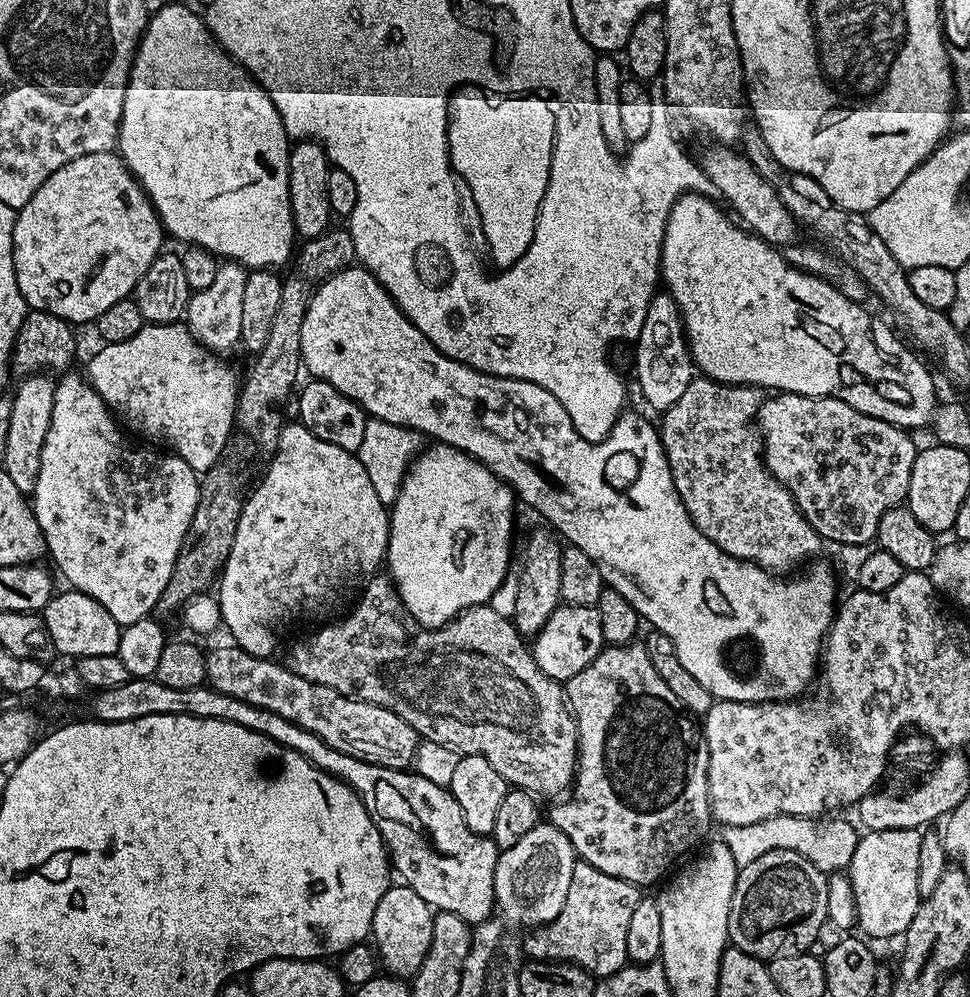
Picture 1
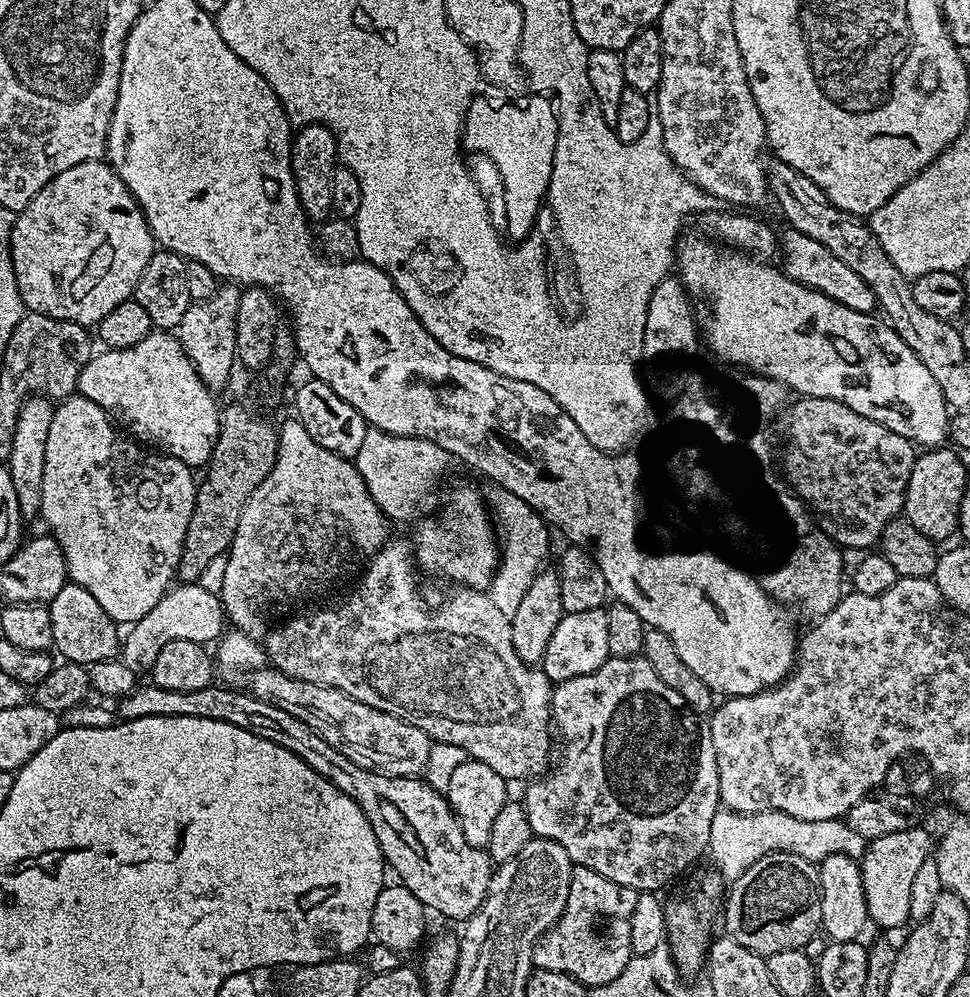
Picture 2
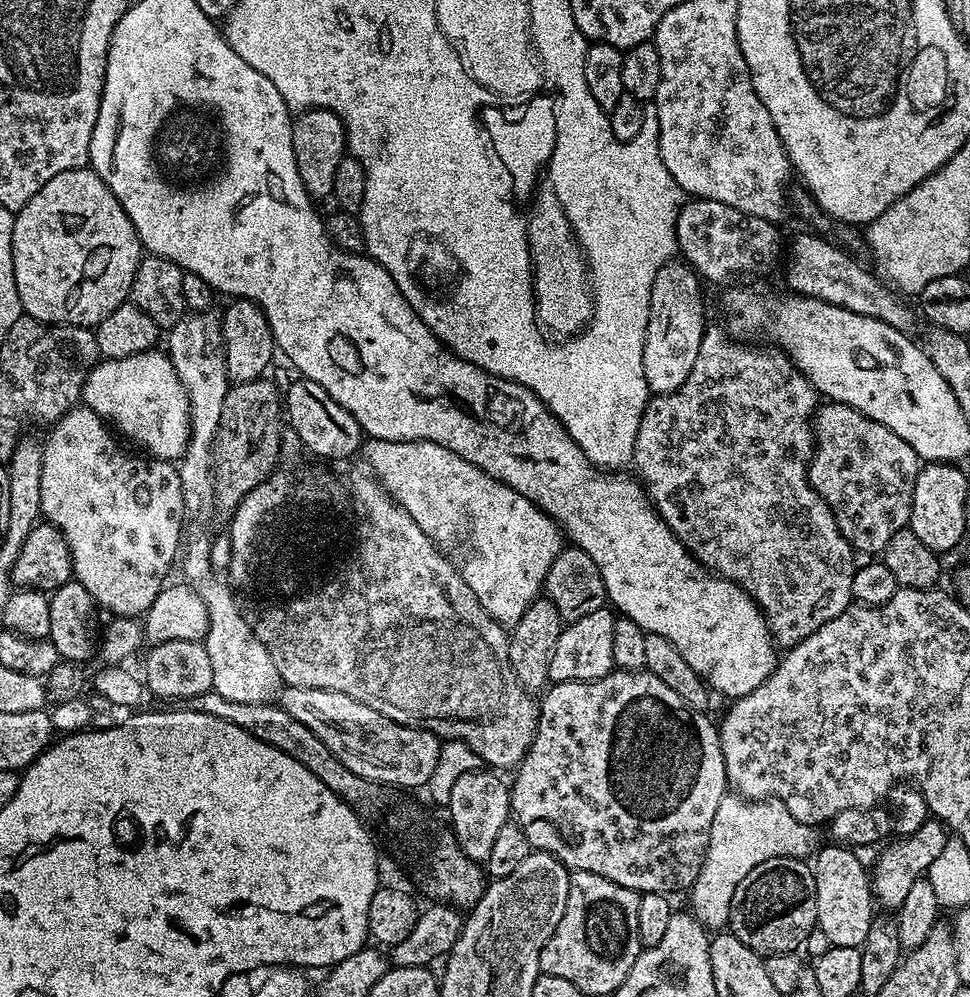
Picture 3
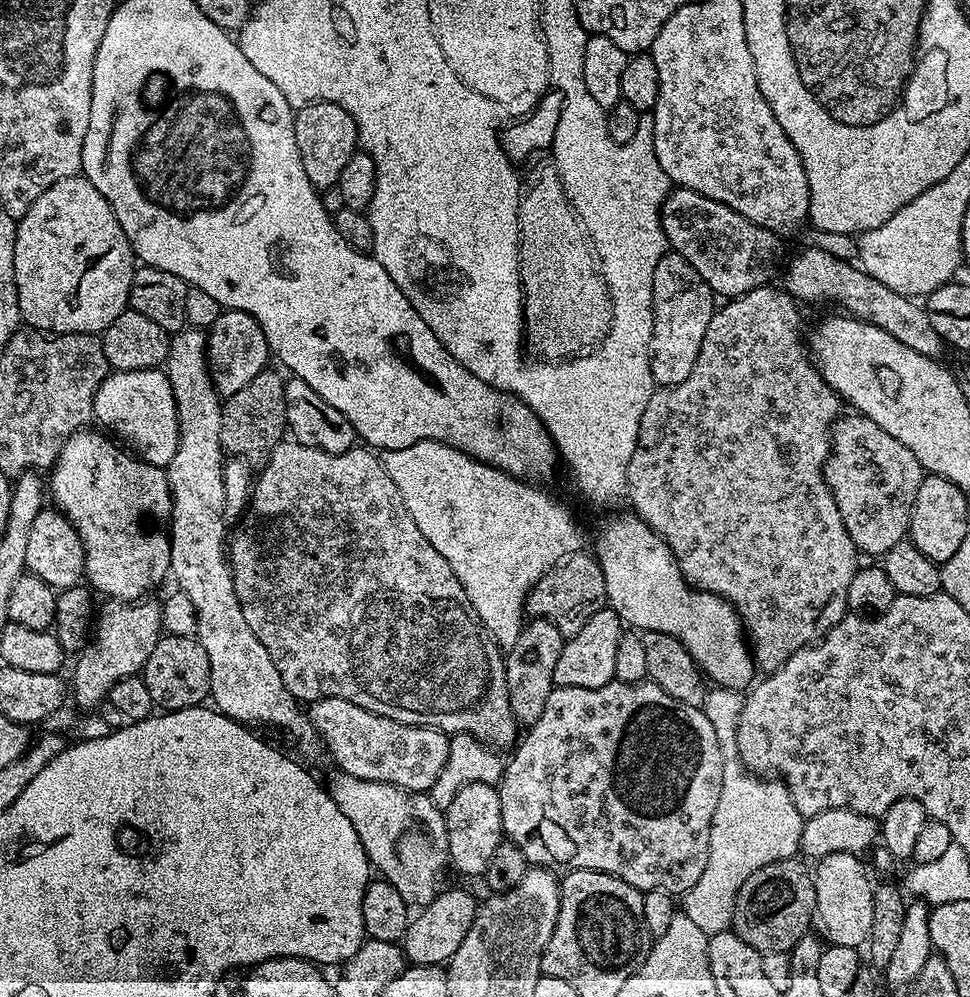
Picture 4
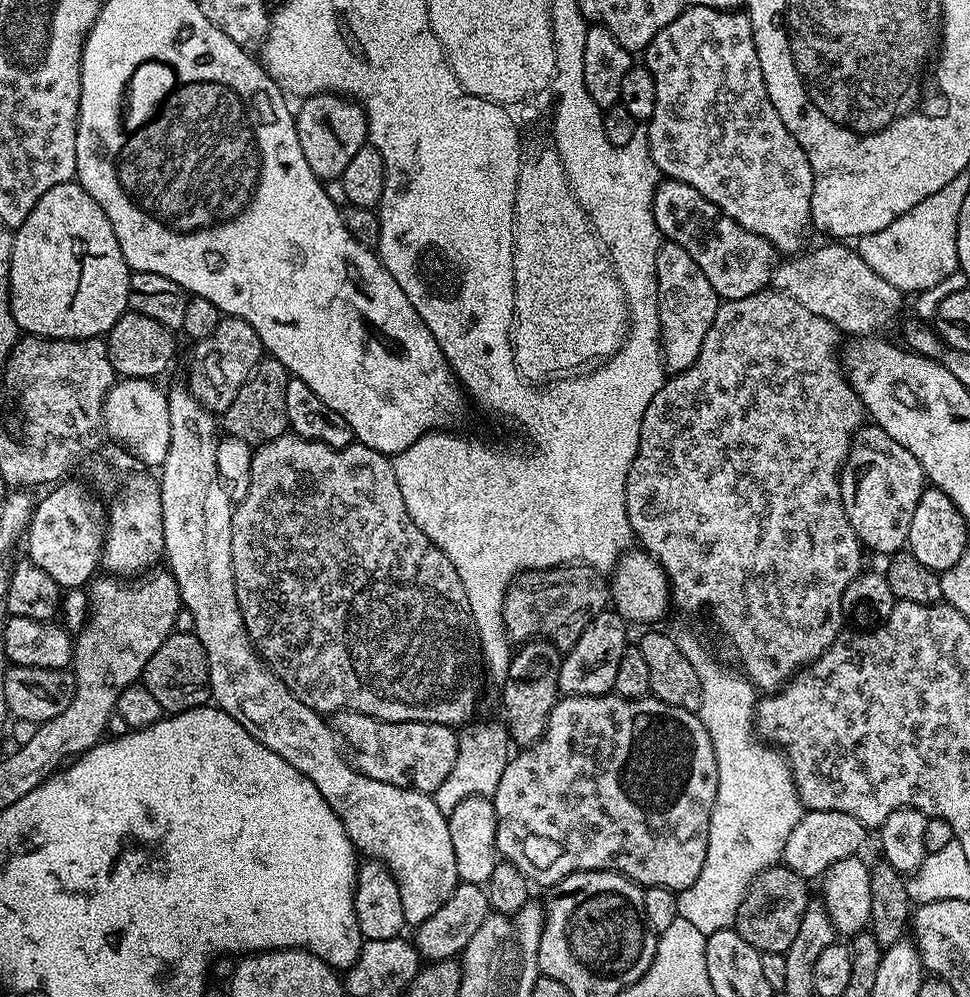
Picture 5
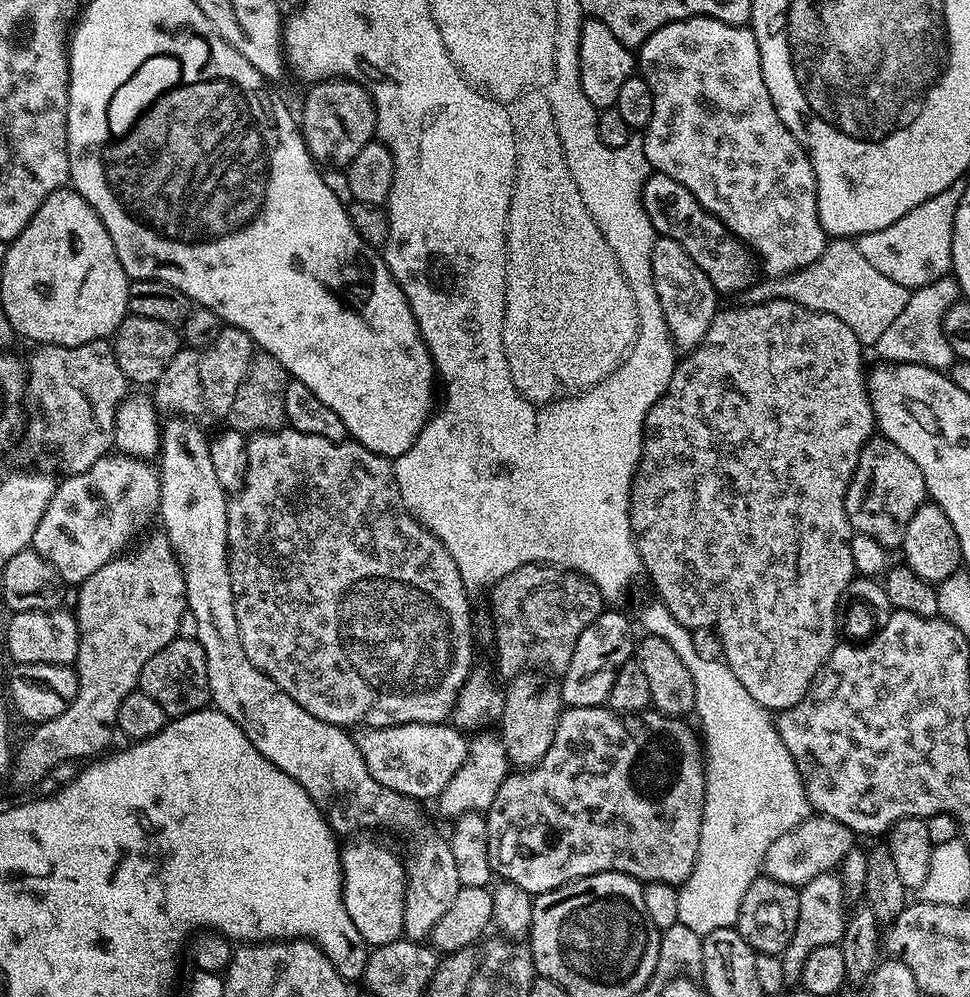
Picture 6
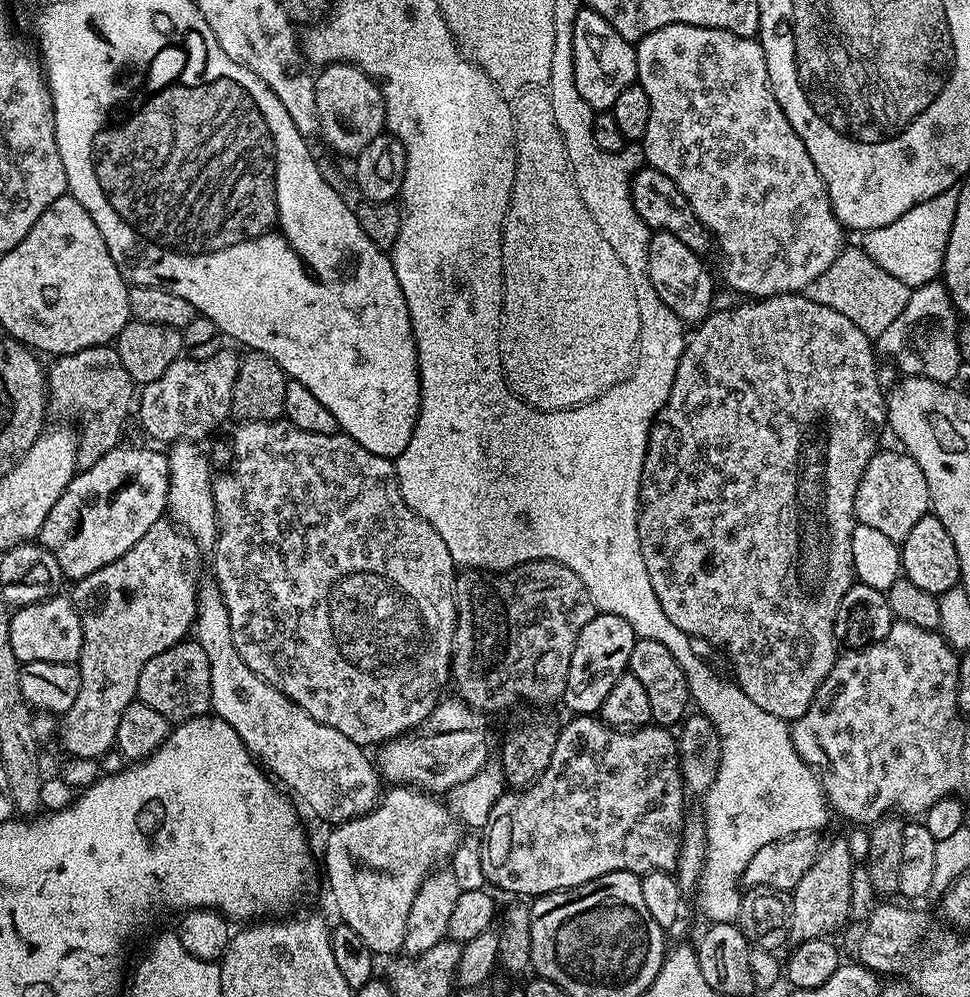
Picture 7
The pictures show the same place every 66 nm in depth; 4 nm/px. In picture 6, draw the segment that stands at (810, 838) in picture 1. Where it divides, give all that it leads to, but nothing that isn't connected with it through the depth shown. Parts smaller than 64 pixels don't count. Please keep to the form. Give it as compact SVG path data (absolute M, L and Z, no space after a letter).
M659 602L648 604L644 608L644 613L641 614L640 620L644 623L643 631L649 636L657 636L658 638L666 638L666 642L670 642L670 647L678 653L678 658L682 658L682 662L686 666L686 670L690 670L690 678L694 678L694 698L696 702L696 710L694 713L695 719L700 719L698 723L699 731L702 733L702 742L706 747L706 781L704 785L704 814L702 820L702 834L698 844L698 858L694 870L690 874L690 878L679 885L678 888L678 918L681 924L690 927L696 931L700 937L706 937L714 930L722 930L723 928L731 928L736 923L740 907L742 906L742 898L746 898L746 890L750 890L750 886L761 875L766 852L770 850L770 846L774 842L778 842L778 838L782 838L782 834L786 834L790 830L797 828L800 823L808 819L810 815L810 805L808 802L808 794L804 789L804 779L800 776L800 771L796 765L796 760L790 754L790 750L786 750L786 742L782 742L780 731L776 729L776 721L773 713L767 708L761 706L758 702L754 702L754 698L746 690L746 686L742 686L742 682L738 682L738 678L734 678L734 670L730 670L730 666L723 659L704 660L702 653L696 649L696 640L693 633L686 626L682 626L682 622L678 622L678 618L674 618L674 614L670 614L670 610L666 610L666 606Z

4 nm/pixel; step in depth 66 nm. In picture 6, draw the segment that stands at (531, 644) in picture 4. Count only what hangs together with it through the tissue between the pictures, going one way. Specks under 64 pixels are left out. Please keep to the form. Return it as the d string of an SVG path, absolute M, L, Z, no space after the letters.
M536 670L519 672L507 683L508 688L503 689L504 709L498 735L506 746L509 765L516 770L535 768L542 758L546 758L546 750L550 750L550 742L554 742L554 730L560 721L560 685L555 679L540 675L544 674Z

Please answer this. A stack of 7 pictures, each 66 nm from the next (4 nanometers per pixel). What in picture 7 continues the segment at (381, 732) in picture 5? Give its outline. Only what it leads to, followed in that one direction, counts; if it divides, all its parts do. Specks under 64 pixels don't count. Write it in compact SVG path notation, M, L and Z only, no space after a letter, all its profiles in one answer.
M450 730L450 734L430 734L429 736L405 734L395 736L392 740L386 740L379 745L378 771L389 785L419 788L429 794L447 794L451 792L454 786L466 782L466 778L474 778L474 774L478 774L478 770L482 770L489 764L488 740L484 735L483 731Z

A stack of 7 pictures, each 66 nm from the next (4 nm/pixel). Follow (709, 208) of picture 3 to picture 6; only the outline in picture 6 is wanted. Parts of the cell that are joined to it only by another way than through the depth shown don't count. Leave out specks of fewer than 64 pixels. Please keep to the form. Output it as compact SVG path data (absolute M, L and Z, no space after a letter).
M653 171L644 184L642 202L657 237L674 238L674 242L678 242L678 246L698 262L702 274L710 278L717 293L735 294L753 281L756 264L747 245L741 243L720 219L705 210L686 186L674 182L674 178L666 174Z

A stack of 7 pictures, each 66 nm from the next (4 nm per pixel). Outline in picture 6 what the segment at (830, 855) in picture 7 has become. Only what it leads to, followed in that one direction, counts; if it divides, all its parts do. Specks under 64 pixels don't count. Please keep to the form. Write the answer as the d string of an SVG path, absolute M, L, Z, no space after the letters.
M835 871L818 874L810 882L806 882L799 889L798 900L798 926L794 926L794 938L790 938L790 946L782 954L784 961L784 973L789 981L799 981L802 974L802 966L806 966L806 958L814 954L820 946L839 944L844 937L844 925L846 923L846 911L844 912L844 894L846 887L843 879Z

